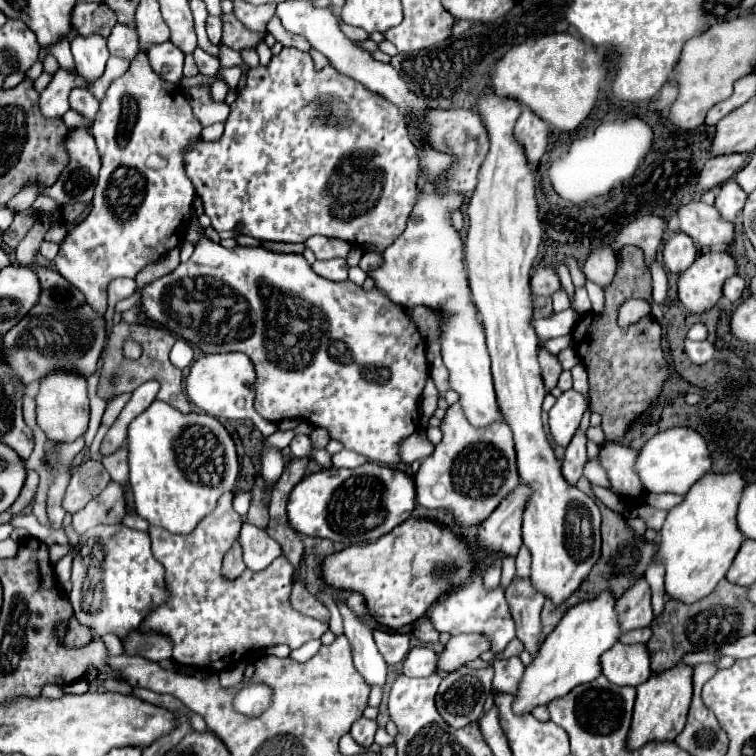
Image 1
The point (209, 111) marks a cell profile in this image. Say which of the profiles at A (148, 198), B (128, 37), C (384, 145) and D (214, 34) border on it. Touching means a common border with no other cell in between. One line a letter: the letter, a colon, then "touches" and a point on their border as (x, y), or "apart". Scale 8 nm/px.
A: touches (192, 109)
B: apart
C: touches (229, 114)
D: apart

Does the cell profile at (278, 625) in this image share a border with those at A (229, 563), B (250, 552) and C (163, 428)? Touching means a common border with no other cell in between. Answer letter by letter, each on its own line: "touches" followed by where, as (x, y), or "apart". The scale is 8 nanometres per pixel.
A: touches (222, 561)
B: touches (266, 567)
C: touches (197, 522)

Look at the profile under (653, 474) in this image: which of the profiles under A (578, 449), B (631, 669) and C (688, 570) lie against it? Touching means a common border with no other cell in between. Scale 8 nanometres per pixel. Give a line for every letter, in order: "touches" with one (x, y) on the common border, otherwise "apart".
A: apart
B: apart
C: touches (695, 482)

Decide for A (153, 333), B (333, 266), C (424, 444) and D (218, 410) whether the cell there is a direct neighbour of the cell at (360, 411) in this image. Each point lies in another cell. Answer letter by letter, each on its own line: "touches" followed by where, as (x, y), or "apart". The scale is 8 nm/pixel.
A: touches (164, 328)
B: touches (325, 277)
C: touches (401, 444)
D: touches (254, 381)

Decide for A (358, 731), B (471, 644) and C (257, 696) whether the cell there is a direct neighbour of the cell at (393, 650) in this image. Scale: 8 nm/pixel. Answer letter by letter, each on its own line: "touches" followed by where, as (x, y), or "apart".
A: apart
B: apart
C: apart

